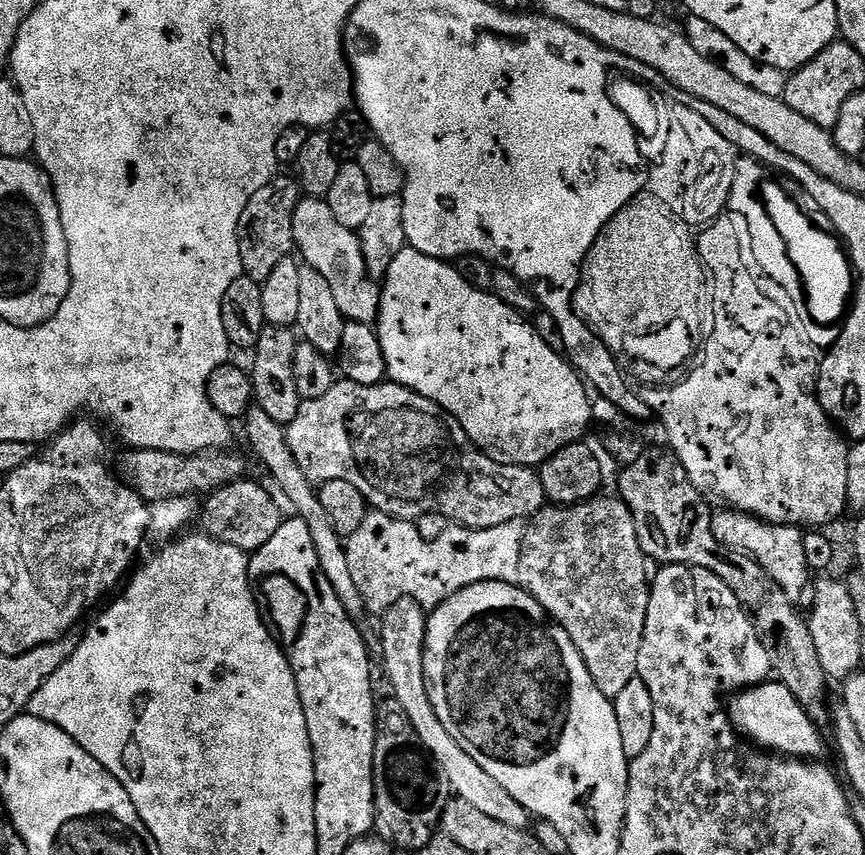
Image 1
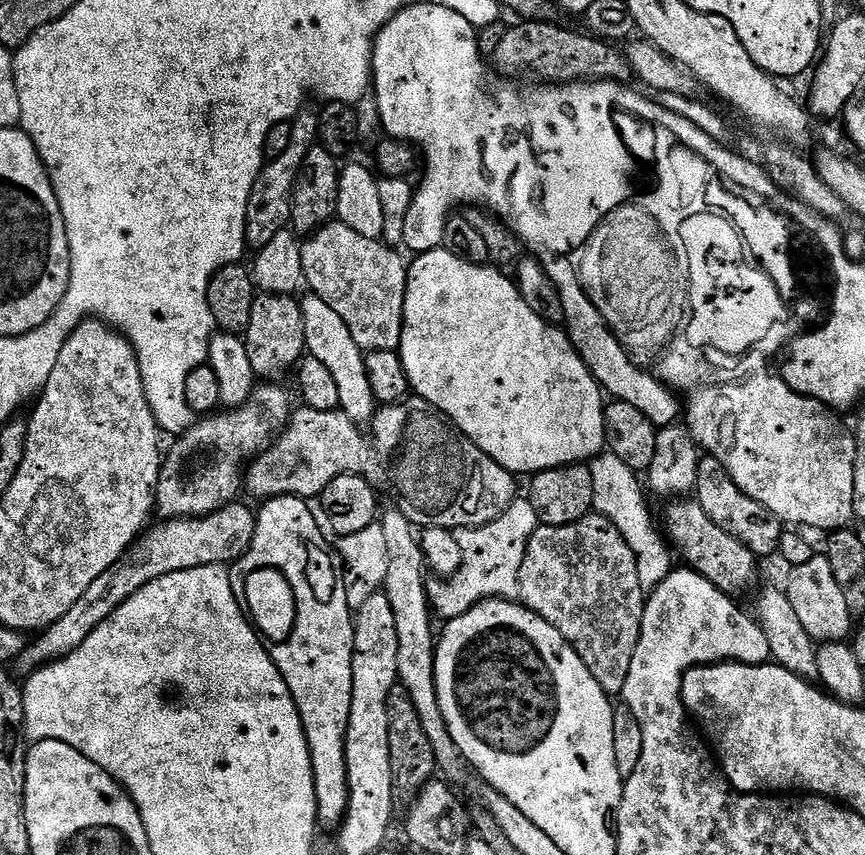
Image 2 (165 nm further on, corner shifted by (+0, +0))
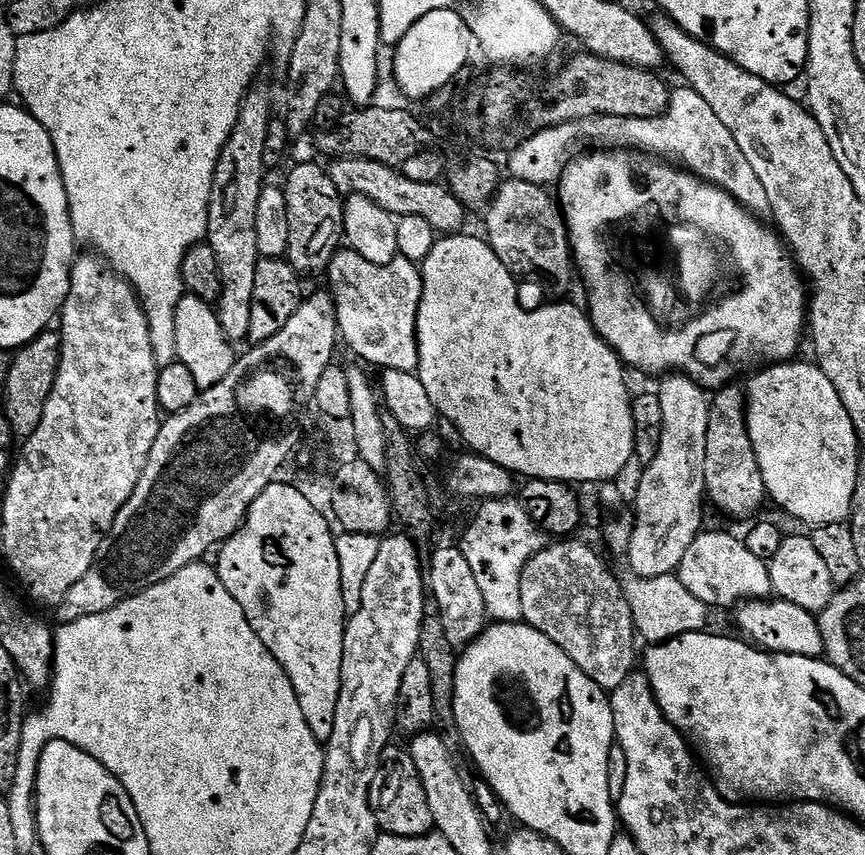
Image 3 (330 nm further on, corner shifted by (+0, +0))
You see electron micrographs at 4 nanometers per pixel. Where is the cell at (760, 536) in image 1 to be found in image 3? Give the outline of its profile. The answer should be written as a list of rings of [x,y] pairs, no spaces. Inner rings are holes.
[[[724,386],[717,396],[713,395],[711,397],[710,403],[708,405],[708,421],[706,422],[706,482],[704,483],[704,490],[707,499],[720,512],[725,512],[728,516],[752,516],[756,511],[759,510],[763,504],[766,504],[766,497],[768,491],[766,490],[766,482],[762,478],[762,470],[758,466],[758,458],[754,454],[754,446],[750,442],[750,434],[748,433],[748,421],[746,419],[746,392],[743,387],[740,388],[728,388],[732,386]]]

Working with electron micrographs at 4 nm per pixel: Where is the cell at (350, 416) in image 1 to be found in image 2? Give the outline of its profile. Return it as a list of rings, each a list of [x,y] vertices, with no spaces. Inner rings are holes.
[[[409,398],[407,400],[403,400],[402,403],[400,404],[383,405],[383,407],[381,407],[379,411],[377,411],[376,414],[372,417],[370,421],[370,429],[371,428],[372,428],[372,440],[368,436],[363,436],[363,434],[360,433],[363,432],[361,425],[355,424],[354,421],[352,421],[350,417],[347,416],[344,412],[341,412],[339,410],[335,412],[327,412],[326,410],[314,410],[313,408],[305,408],[303,406],[297,407],[295,411],[293,411],[292,418],[291,420],[288,421],[288,425],[284,428],[284,431],[281,432],[280,435],[276,437],[274,443],[271,446],[265,448],[264,451],[261,452],[259,456],[255,457],[255,459],[253,459],[251,463],[247,465],[244,474],[244,479],[242,481],[243,487],[247,489],[247,491],[249,488],[249,490],[252,491],[254,495],[260,496],[259,498],[271,498],[273,496],[299,496],[301,498],[313,498],[312,496],[314,496],[314,498],[316,498],[319,497],[324,490],[326,490],[327,484],[332,482],[334,478],[338,475],[363,476],[365,479],[369,481],[369,483],[372,485],[374,489],[382,490],[382,488],[385,488],[385,490],[388,491],[390,495],[392,495],[391,503],[395,506],[395,508],[399,510],[402,514],[406,514],[406,518],[409,520],[410,523],[412,523],[413,526],[419,526],[421,529],[451,528],[455,530],[458,528],[481,528],[482,526],[486,526],[490,522],[494,522],[495,520],[497,520],[497,518],[501,516],[501,514],[505,512],[505,510],[507,510],[507,508],[509,508],[509,506],[511,506],[511,504],[514,501],[516,501],[516,499],[518,499],[518,492],[516,492],[517,477],[513,475],[513,473],[507,472],[505,468],[503,468],[502,466],[498,466],[498,462],[494,462],[494,458],[490,458],[485,454],[485,452],[483,452],[482,450],[478,450],[478,446],[474,446],[474,442],[470,442],[470,438],[466,438],[464,435],[462,435],[462,433],[459,432],[458,429],[456,428],[455,424],[453,424],[452,421],[449,420],[447,416],[442,415],[442,413],[439,412],[436,409],[436,407],[434,407],[434,405],[432,405],[430,402],[426,402],[425,400],[421,400],[419,398]]]

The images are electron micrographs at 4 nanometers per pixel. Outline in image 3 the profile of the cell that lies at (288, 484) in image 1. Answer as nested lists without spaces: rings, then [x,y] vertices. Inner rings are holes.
[[[185,294],[174,310],[174,342],[176,358],[179,364],[190,370],[191,377],[200,389],[213,388],[230,374],[237,362],[233,341],[222,330],[220,320],[216,317],[215,307],[209,301]]]

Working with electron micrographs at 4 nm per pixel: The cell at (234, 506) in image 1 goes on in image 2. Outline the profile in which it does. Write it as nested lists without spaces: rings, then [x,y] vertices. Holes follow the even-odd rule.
[[[241,502],[224,505],[217,512],[205,516],[187,516],[181,520],[165,520],[157,523],[157,528],[149,527],[140,539],[125,552],[123,558],[110,566],[86,589],[86,594],[58,618],[58,622],[44,629],[29,643],[28,649],[20,655],[18,667],[24,674],[31,674],[37,668],[44,667],[70,654],[94,634],[94,630],[102,622],[112,616],[114,610],[122,602],[126,602],[142,586],[151,580],[162,578],[166,574],[174,574],[182,570],[194,570],[198,566],[211,564],[231,565],[239,560],[242,554],[254,542],[256,529],[256,512],[248,509]],[[152,528],[152,529],[151,529]]]

